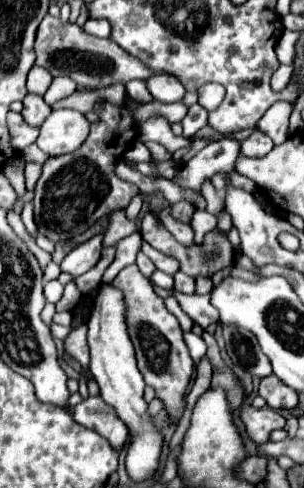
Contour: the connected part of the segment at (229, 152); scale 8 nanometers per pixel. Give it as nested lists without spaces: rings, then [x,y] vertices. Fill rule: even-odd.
[[[222,138],[218,142],[210,142],[188,164],[180,166],[176,182],[184,188],[200,190],[200,184],[216,172],[232,172],[238,154],[240,142],[236,138]]]

